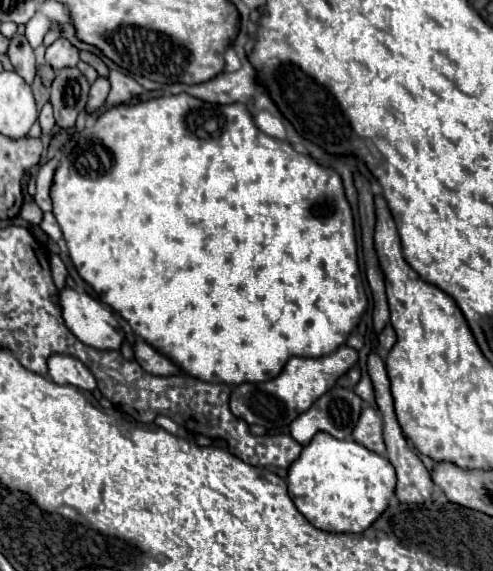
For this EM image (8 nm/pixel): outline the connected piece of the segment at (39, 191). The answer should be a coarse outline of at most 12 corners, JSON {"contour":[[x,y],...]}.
{"contour":[[58,159],[46,161],[36,173],[34,201],[42,211],[52,211],[50,185]]}

